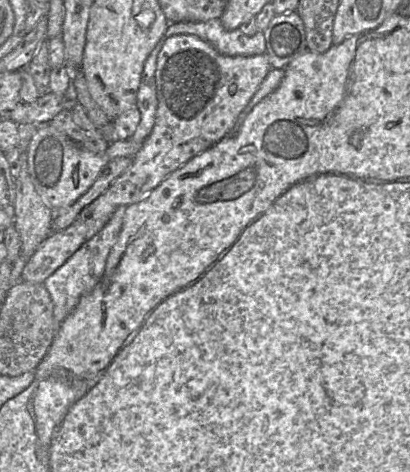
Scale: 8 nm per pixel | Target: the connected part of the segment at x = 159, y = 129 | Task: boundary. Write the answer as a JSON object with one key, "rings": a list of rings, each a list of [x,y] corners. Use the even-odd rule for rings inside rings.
{"rings":[[[195,35],[168,37],[157,57],[155,84],[158,103],[155,122],[140,150],[134,155],[132,165],[104,193],[83,208],[70,226],[52,231],[28,259],[20,279],[44,283],[107,224],[118,207],[139,202],[169,174],[230,133],[235,128],[239,114],[271,69],[266,53],[227,56]]]}

